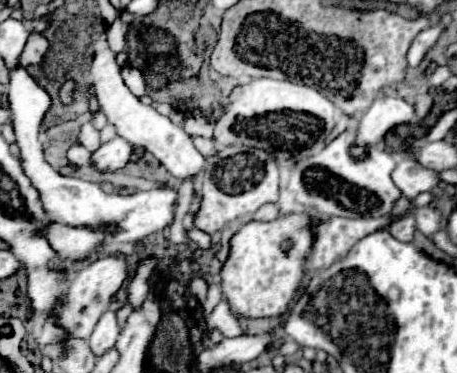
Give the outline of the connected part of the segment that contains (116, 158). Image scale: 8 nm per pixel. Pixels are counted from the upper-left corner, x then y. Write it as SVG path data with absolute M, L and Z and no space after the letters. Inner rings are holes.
M115 136L113 140L101 144L93 154L91 154L91 166L97 170L119 170L129 162L129 156L133 152L133 146L127 144L121 136Z

